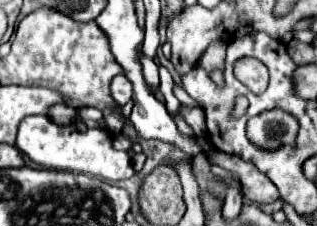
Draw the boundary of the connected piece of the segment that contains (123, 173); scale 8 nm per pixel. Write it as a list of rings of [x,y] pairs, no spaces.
[[[27,116],[19,124],[17,148],[27,154],[33,162],[49,170],[93,174],[111,182],[127,180],[135,174],[129,154],[113,148],[113,136],[105,128],[87,128],[81,120],[75,120],[67,126],[59,126],[47,116]]]

